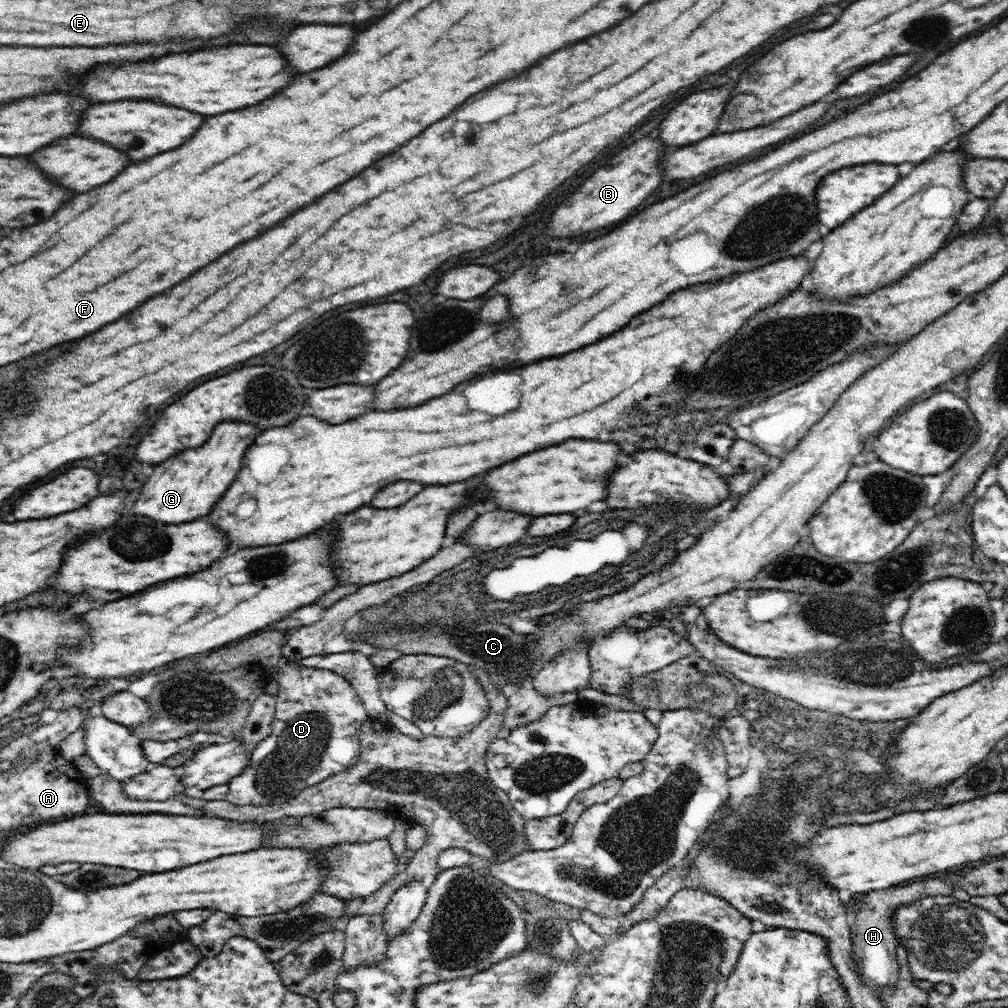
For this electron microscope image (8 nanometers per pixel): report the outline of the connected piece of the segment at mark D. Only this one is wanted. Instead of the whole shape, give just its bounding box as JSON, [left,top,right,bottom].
[226,666,367,805]

